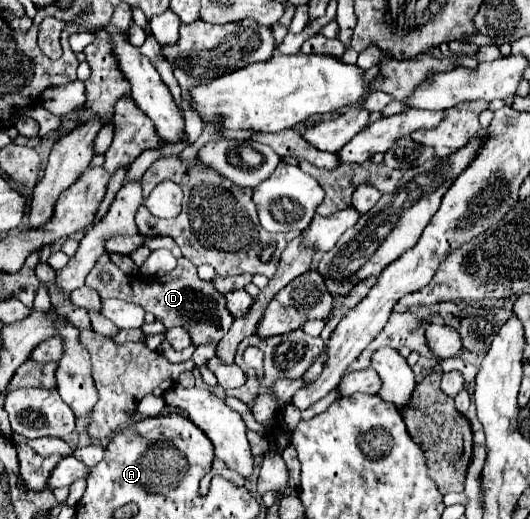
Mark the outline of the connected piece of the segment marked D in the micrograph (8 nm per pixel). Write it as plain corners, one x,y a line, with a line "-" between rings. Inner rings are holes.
104,253
96,261
96,265
90,271
90,275
86,277
86,285
92,287
92,289
96,289
102,299
116,297
116,299
140,305
144,311
150,311
156,319
160,319
166,329
170,329
170,327
184,327
184,329
188,329
190,335
192,335
192,341
196,345
220,341
224,337
224,297
218,291
210,289
210,287
202,287
202,279
198,277
196,267
186,257
180,257
176,269
170,271
168,275
164,275
162,279
150,279
148,283
144,283
136,275
122,273
110,261
108,253
-
102,273
108,273
112,279
108,283
104,283
100,279
-
198,305
202,305
202,307
208,309
208,313
206,313
206,317
202,321
198,321

